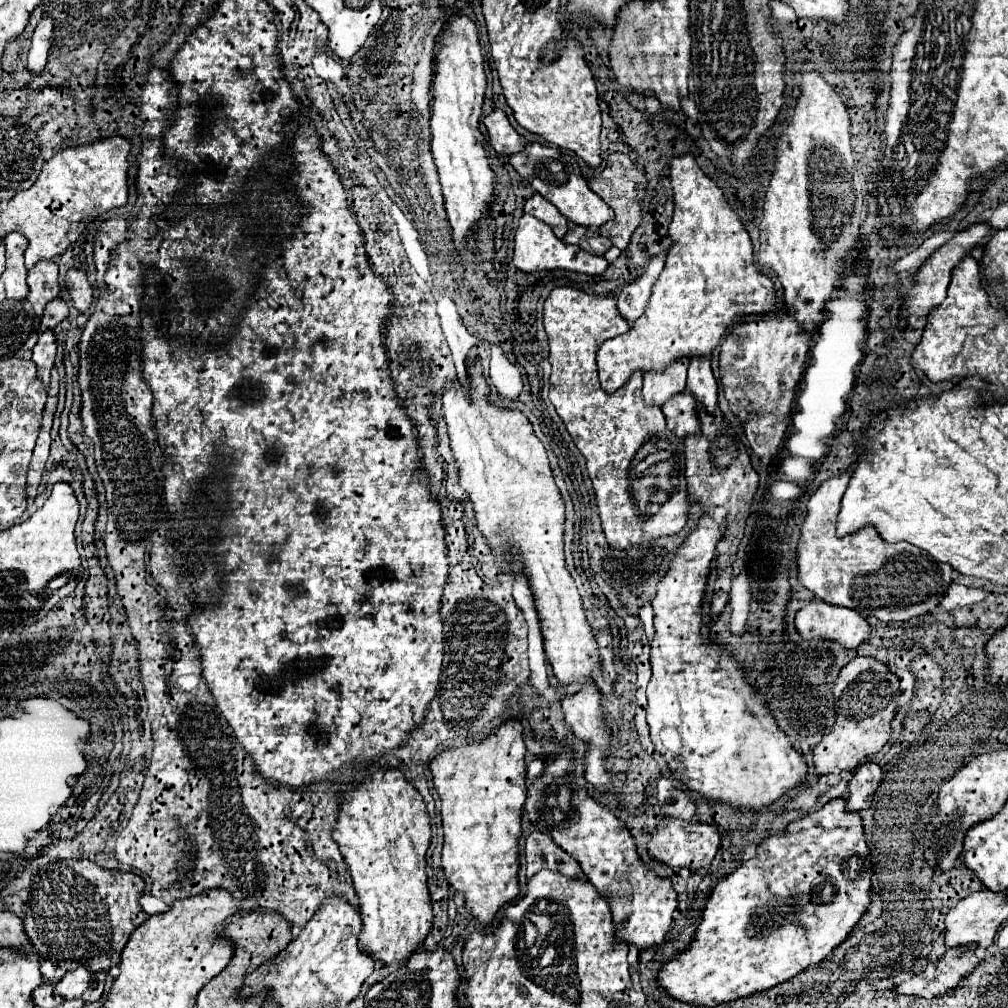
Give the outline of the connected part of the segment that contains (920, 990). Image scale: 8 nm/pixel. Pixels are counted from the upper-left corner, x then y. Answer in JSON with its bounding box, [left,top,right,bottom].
[893,971,949,999]

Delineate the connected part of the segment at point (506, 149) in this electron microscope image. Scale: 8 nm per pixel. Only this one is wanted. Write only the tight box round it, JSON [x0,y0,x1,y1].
[483,109,525,155]

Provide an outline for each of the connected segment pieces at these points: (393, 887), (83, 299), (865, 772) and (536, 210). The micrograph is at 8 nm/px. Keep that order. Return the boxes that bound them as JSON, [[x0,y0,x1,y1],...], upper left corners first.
[[331,769,433,967],[67,269,93,313],[847,763,883,811],[525,193,569,237]]

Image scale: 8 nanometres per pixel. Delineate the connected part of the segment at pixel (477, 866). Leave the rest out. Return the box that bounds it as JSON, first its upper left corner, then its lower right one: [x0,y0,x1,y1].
[429,719,525,925]

